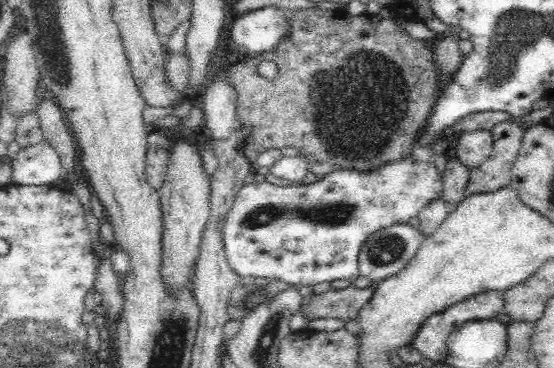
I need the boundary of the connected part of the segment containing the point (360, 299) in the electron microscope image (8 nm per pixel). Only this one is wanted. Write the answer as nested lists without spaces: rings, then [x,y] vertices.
[[[375,282],[365,288],[354,285],[344,289],[332,287],[327,293],[311,296],[302,312],[306,320],[335,318],[347,323],[358,319],[361,309],[373,299],[373,293]]]

